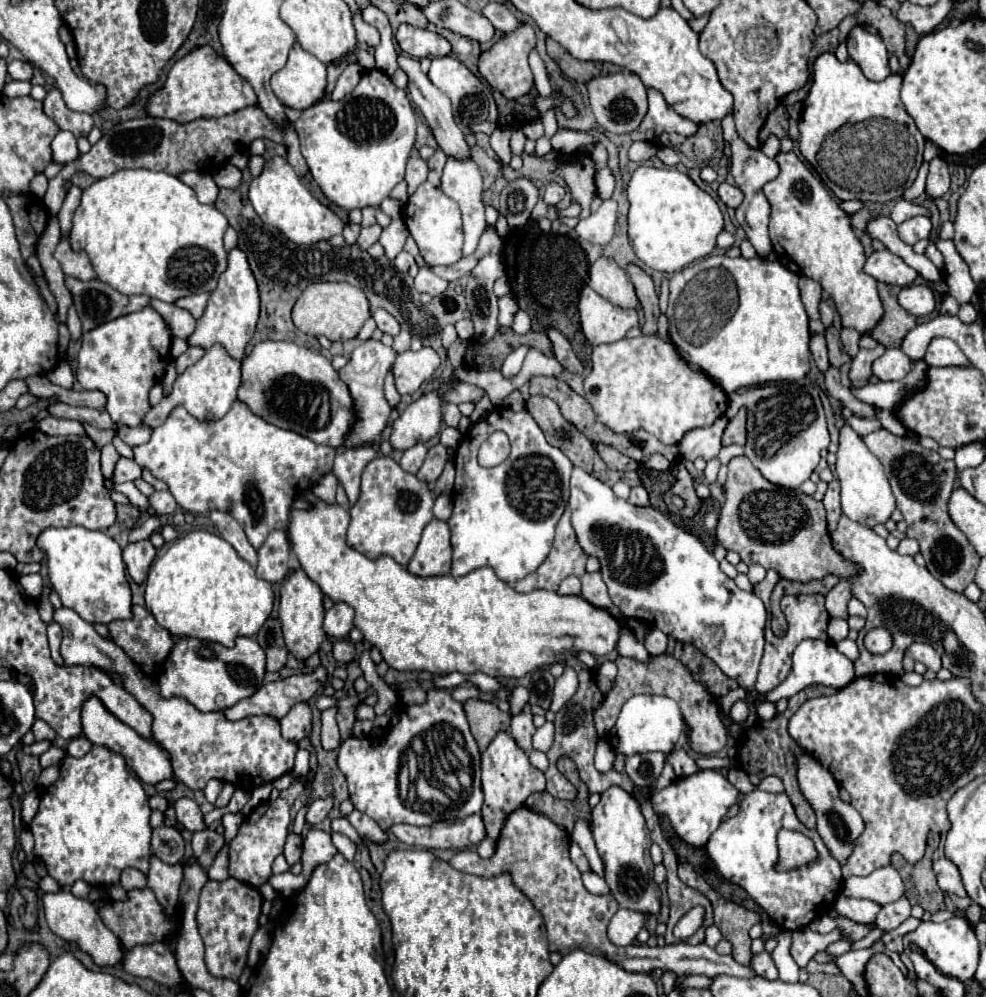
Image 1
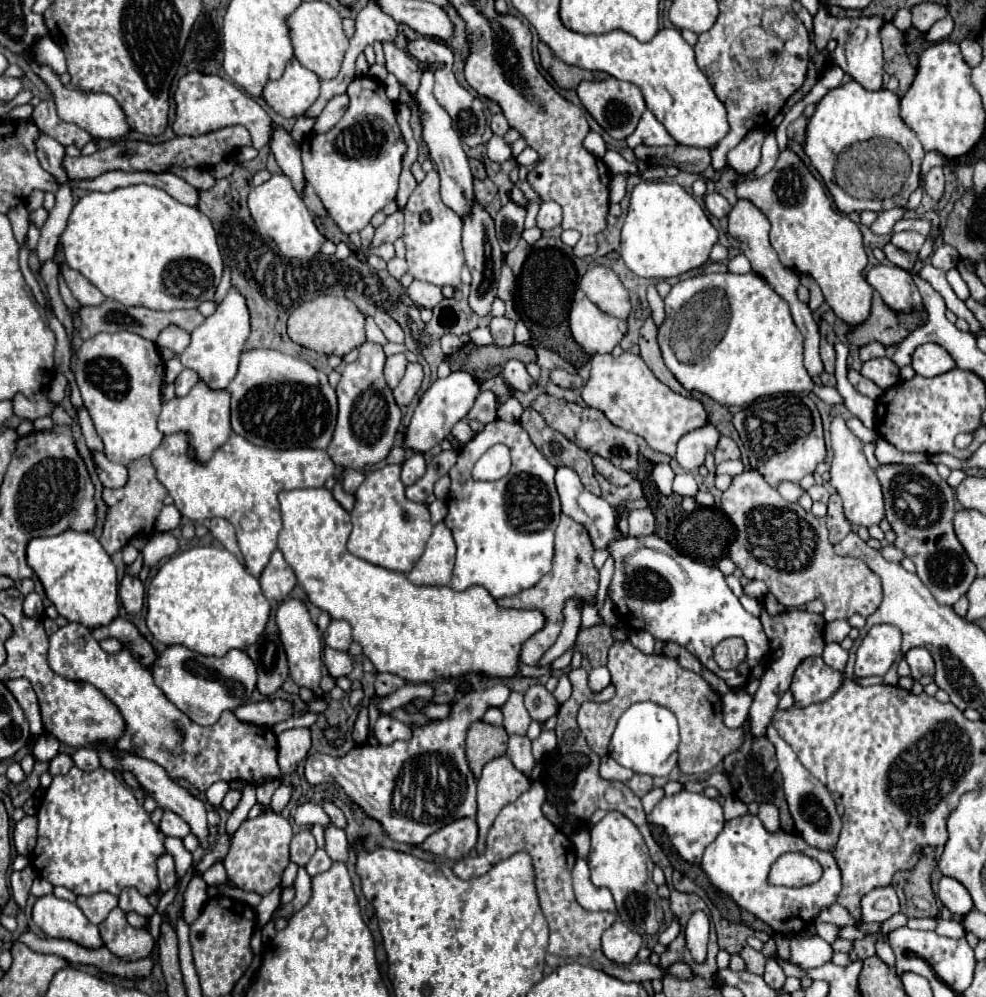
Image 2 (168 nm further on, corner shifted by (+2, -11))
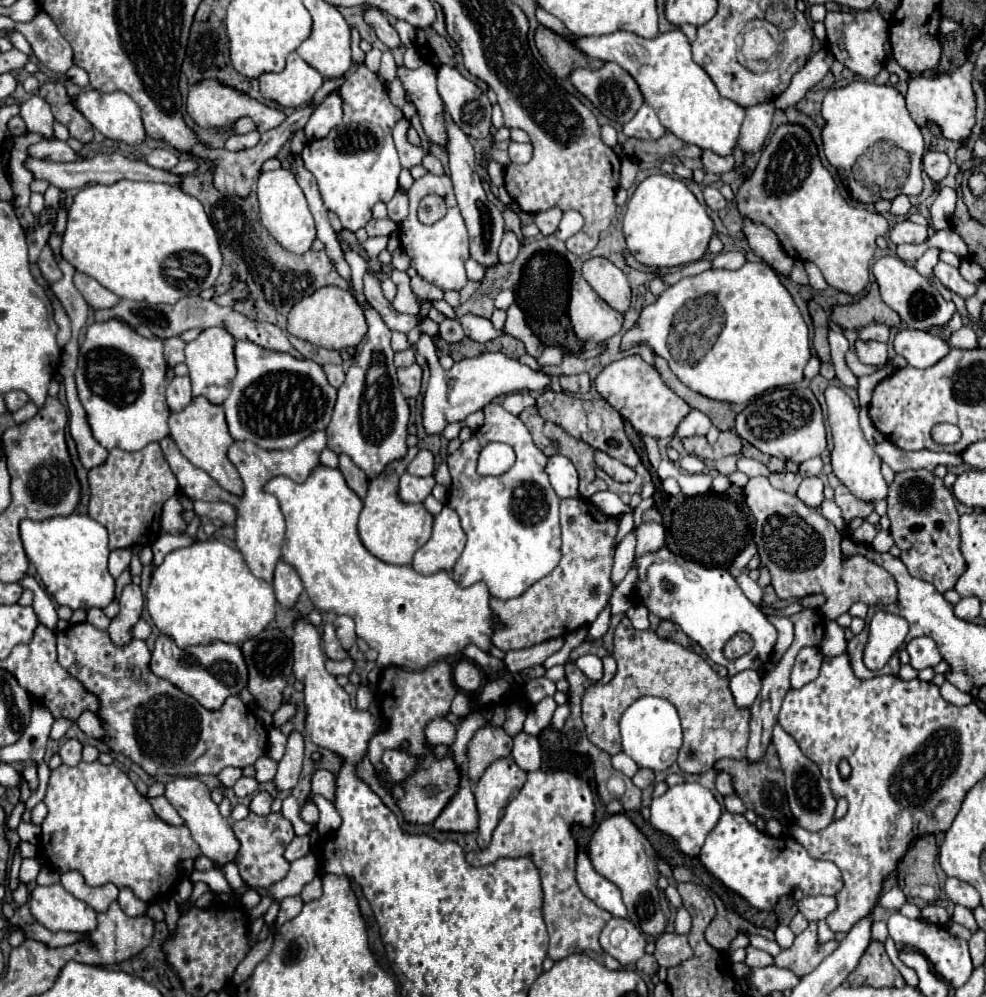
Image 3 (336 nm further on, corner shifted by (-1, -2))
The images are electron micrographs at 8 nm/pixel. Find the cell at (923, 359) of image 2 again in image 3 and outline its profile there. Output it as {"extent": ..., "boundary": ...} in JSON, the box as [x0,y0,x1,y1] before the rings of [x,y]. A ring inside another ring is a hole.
{"extent":[894,328,950,368],"boundary":[[[900,328],[894,338],[894,350],[914,368],[930,368],[948,354],[950,346],[938,334]]]}

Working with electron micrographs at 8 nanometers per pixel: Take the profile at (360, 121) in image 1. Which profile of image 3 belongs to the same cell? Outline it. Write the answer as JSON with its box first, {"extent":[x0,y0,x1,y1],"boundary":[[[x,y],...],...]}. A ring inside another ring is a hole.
{"extent":[302,64,402,232],"boundary":[[[364,64],[356,70],[346,74],[344,84],[338,88],[338,94],[342,98],[344,108],[344,120],[340,126],[336,126],[326,138],[312,140],[302,150],[302,162],[308,172],[314,174],[318,182],[318,190],[322,194],[324,206],[340,218],[342,226],[350,232],[356,232],[358,228],[364,228],[372,218],[372,208],[376,202],[390,202],[392,196],[398,190],[398,174],[400,174],[400,160],[394,148],[392,140],[392,128],[402,118],[402,112],[390,102],[388,92],[384,84],[378,80],[374,72],[370,72]]]}

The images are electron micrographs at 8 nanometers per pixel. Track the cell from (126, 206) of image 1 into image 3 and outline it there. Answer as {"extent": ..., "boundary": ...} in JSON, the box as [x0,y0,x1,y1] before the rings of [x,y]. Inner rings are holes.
{"extent":[62,180,222,304],"boundary":[[[118,180],[112,186],[92,184],[76,194],[68,208],[62,258],[116,296],[144,300],[148,304],[174,304],[192,292],[198,296],[202,290],[214,286],[222,268],[218,238],[202,204],[194,196],[184,194],[178,186],[134,180]]]}

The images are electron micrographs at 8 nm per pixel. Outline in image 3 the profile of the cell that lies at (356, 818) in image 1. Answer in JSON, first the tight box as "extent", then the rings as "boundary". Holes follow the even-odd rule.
{"extent":[312,770,334,800],"boundary":[[[316,770],[312,774],[312,790],[314,794],[320,794],[328,800],[334,798],[334,774],[328,772],[328,770]]]}

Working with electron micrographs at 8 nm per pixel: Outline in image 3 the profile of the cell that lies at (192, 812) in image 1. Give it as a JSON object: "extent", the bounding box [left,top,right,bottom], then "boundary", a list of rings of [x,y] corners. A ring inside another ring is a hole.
{"extent":[148,796,184,826],"boundary":[[[158,796],[158,798],[148,798],[148,802],[152,804],[152,808],[154,808],[154,812],[164,820],[164,822],[168,822],[168,824],[174,824],[174,826],[178,826],[178,824],[182,824],[184,820],[176,814],[176,810],[174,810],[174,806],[164,798],[164,796]]]}

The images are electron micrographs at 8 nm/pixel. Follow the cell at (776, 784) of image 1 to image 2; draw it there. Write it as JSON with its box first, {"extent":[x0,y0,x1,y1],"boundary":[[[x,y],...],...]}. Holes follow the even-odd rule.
{"extent":[759,803,779,831],"boundary":[[[763,803],[759,807],[759,819],[765,823],[767,831],[777,831],[779,829],[779,809],[775,803]]]}

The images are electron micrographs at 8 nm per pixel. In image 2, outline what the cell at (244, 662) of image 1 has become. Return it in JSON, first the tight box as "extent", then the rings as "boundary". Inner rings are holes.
{"extent":[151,645,257,725],"boundary":[[[181,645],[167,647],[151,667],[157,687],[197,725],[215,725],[223,711],[233,711],[247,703],[257,685],[257,667],[253,659],[239,649],[225,657],[207,657]]]}

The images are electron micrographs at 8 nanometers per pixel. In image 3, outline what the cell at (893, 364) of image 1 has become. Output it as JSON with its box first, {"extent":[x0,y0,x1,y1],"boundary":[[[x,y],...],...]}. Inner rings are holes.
{"extent":[856,340,888,366],"boundary":[[[856,340],[856,354],[864,364],[872,364],[872,366],[882,366],[888,360],[886,354],[886,344],[882,342],[874,342],[874,340]]]}

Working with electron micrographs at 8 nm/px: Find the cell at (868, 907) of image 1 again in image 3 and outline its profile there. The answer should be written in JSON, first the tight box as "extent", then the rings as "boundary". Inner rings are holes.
{"extent":[798,896,836,922],"boundary":[[[804,896],[798,902],[798,910],[804,914],[806,920],[816,922],[824,920],[836,908],[836,900],[830,896]]]}

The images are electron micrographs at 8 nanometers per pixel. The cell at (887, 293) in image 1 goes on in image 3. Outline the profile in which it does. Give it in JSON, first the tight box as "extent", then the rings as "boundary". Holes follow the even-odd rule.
{"extent":[832,284,900,330],"boundary":[[[872,284],[868,294],[854,304],[832,306],[832,320],[846,330],[860,330],[874,322],[882,322],[886,326],[900,326],[900,316],[882,302],[876,284]]]}

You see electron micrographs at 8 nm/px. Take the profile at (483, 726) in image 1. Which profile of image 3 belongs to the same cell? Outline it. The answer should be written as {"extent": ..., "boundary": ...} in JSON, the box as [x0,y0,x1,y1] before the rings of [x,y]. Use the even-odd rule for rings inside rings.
{"extent":[468,726,512,784],"boundary":[[[494,726],[480,728],[468,744],[468,778],[472,784],[480,780],[486,768],[498,758],[506,758],[512,752],[512,738]]]}

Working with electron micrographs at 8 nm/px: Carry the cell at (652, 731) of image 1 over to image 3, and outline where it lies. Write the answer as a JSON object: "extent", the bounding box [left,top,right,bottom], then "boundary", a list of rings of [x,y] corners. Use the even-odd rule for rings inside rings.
{"extent":[620,696,682,770],"boundary":[[[644,696],[636,700],[624,712],[620,720],[620,732],[622,732],[622,750],[638,764],[638,768],[668,770],[676,762],[676,754],[682,746],[682,728],[676,708],[668,700],[656,696]]]}

